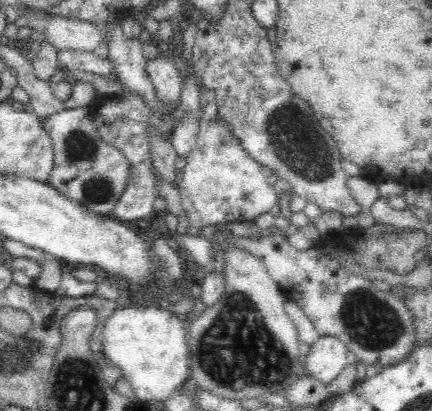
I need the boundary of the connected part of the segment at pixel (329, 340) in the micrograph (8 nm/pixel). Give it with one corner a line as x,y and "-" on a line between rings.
332,335
320,336
310,347
311,351
303,361
305,371
327,386
348,365
348,348

